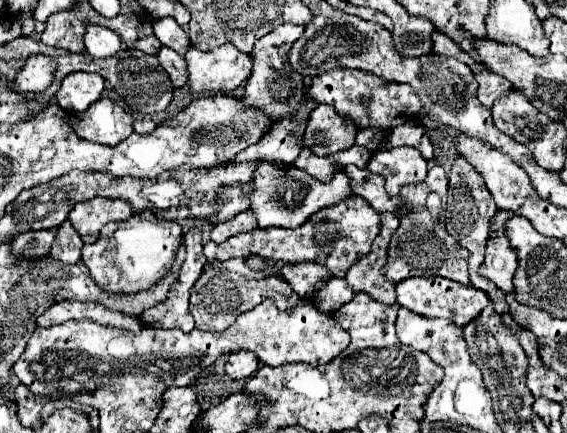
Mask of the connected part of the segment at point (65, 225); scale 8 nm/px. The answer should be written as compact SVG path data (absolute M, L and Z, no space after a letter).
M70 220L62 222L62 226L58 226L54 232L56 232L56 240L54 240L54 244L52 244L50 256L54 256L56 260L66 260L66 262L70 262L68 254L76 254L76 260L78 260L78 258L80 258L78 254L80 254L80 250L82 250L84 244L82 244L80 236L74 232Z

